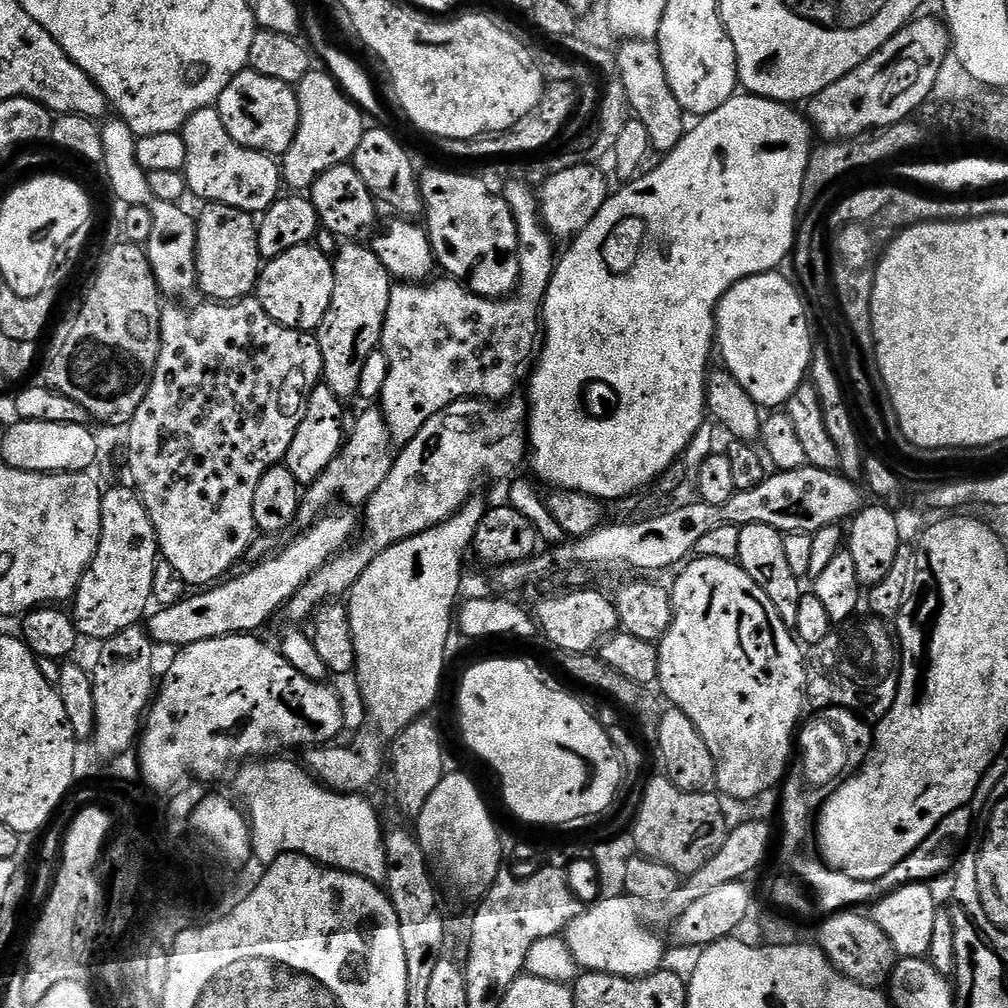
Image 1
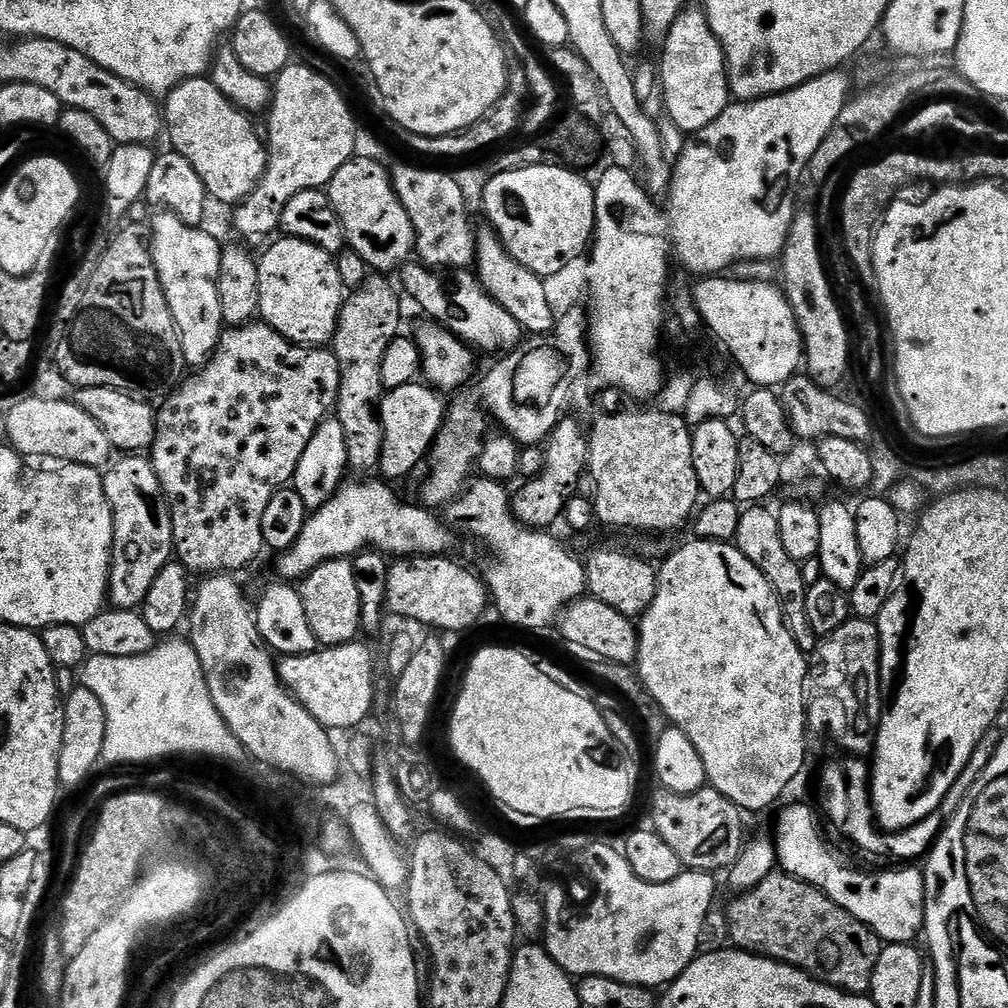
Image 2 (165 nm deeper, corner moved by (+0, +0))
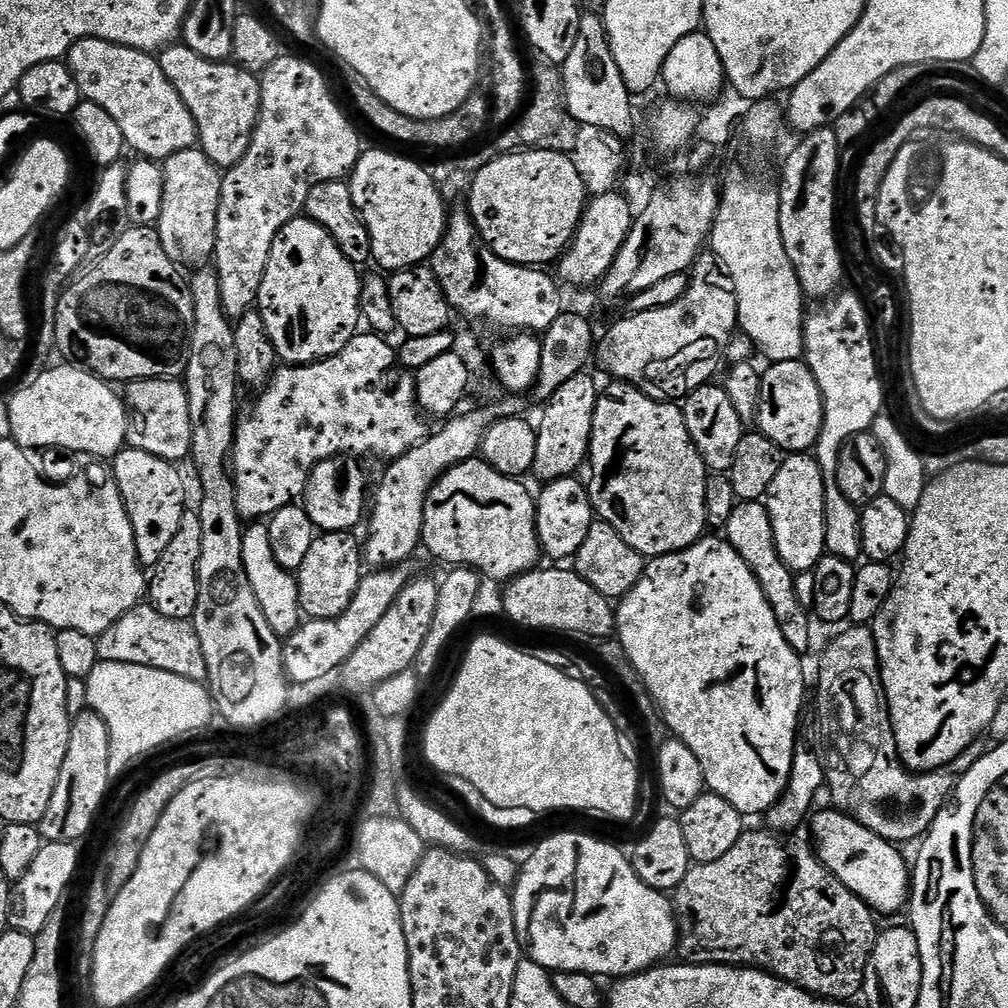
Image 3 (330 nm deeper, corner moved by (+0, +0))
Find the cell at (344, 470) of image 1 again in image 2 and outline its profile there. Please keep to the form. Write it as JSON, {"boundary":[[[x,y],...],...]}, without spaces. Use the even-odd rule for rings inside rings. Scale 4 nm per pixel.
{"boundary":[[[424,382],[387,389],[380,402],[380,421],[384,427],[384,449],[378,469],[385,481],[408,476],[431,453],[446,415],[446,400],[437,389]]]}

